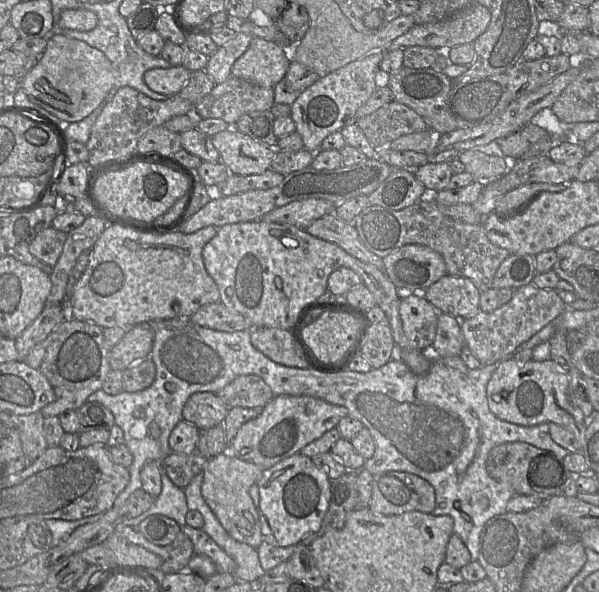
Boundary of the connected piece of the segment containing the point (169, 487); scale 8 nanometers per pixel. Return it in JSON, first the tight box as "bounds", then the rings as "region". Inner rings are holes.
{"bounds":[147,466,189,530],"region":[[[161,466],[162,491],[155,498],[154,504],[147,510],[147,514],[161,514],[175,520],[182,530],[186,524],[186,515],[189,511],[184,489],[177,487],[167,476]]]}

